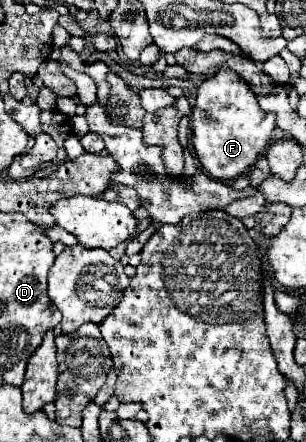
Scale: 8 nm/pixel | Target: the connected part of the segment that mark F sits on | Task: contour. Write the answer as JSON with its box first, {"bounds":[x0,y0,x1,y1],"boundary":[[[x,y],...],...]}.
{"bounds":[191,67,275,181],"boundary":[[[221,67],[205,79],[197,89],[195,107],[191,113],[191,145],[201,161],[201,167],[215,179],[231,181],[247,171],[269,145],[275,129],[275,113],[265,113],[251,87],[243,83],[235,71]]]}

